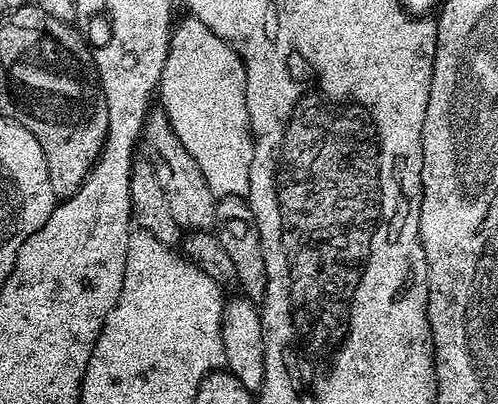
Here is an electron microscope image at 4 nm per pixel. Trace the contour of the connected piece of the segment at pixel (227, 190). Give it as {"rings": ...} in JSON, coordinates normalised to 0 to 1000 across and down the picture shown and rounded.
{"rings":[[[373,42],[343,77],[315,218],[349,351],[396,416],[414,470],[434,485],[494,485],[504,406],[504,317],[496,312],[492,181],[480,134],[420,62]]]}

